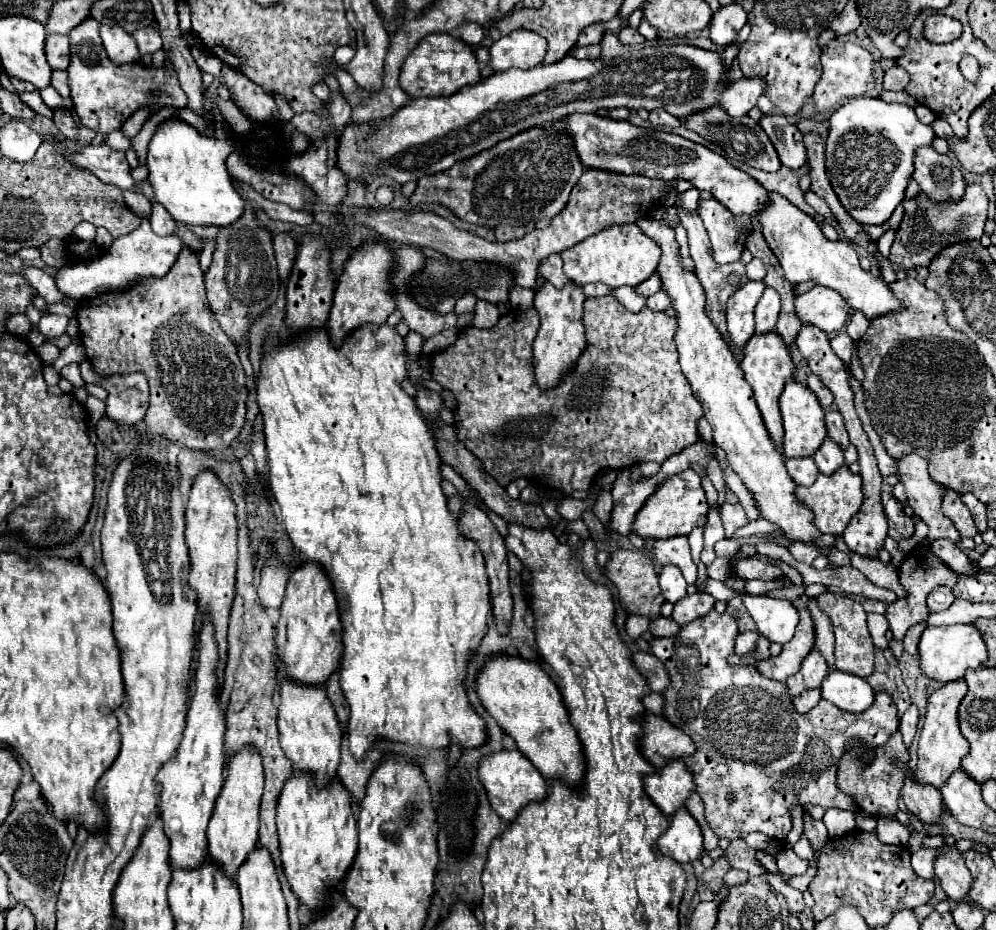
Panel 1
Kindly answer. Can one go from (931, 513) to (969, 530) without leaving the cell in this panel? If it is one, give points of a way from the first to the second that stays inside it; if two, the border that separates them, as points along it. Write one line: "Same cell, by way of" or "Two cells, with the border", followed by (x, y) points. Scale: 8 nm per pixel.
Two cells, with the border (946, 489), (942, 499), (942, 509), (944, 515), (948, 519), (950, 519), (950, 521), (954, 522), (954, 525), (957, 527), (958, 533), (962, 537)

